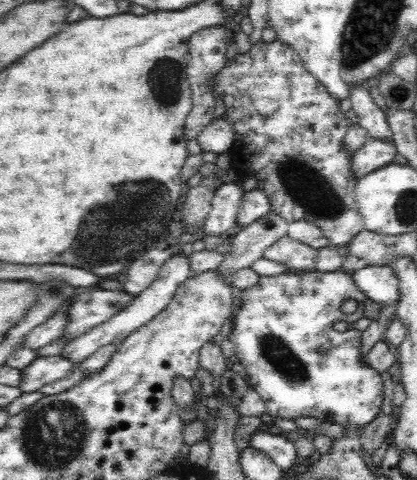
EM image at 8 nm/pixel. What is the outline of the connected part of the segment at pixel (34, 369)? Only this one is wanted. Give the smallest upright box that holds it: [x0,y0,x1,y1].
[16,355,73,393]

